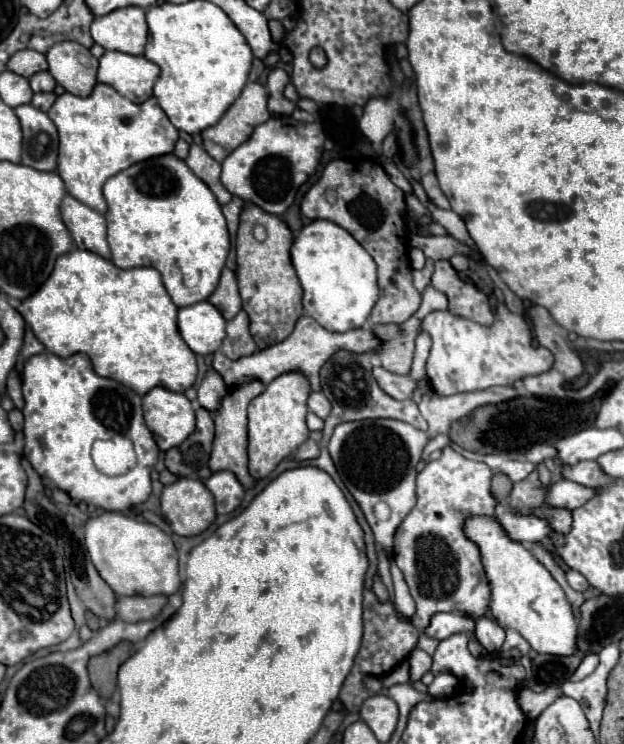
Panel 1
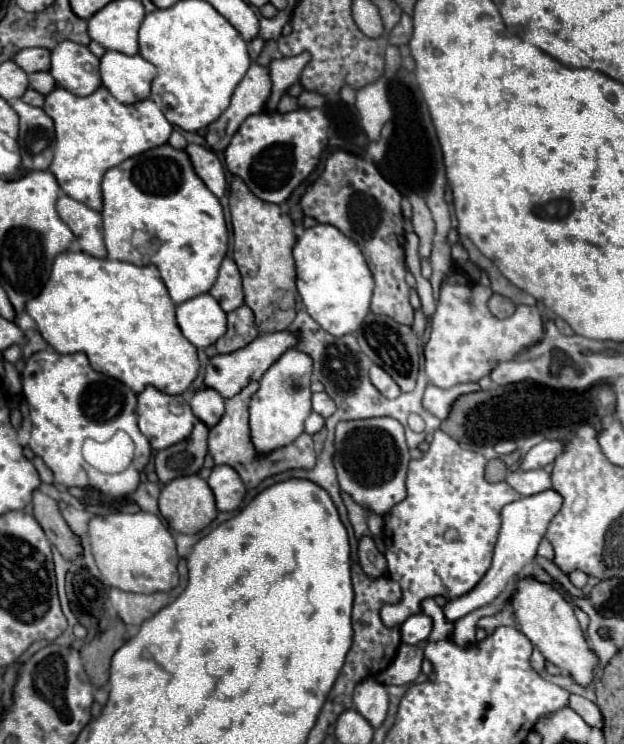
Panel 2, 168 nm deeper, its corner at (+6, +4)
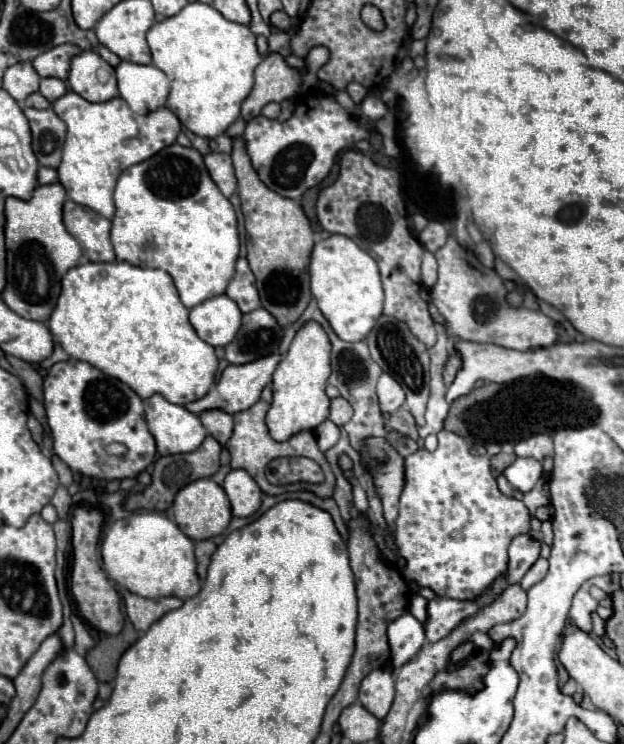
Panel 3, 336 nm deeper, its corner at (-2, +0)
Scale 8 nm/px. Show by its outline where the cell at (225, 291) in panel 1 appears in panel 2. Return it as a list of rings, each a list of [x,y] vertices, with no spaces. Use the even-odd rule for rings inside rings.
[[[225,258],[221,268],[219,268],[219,276],[217,282],[213,284],[211,292],[209,292],[219,306],[225,312],[231,312],[235,308],[239,308],[243,304],[243,290],[241,290],[241,276],[239,270],[235,266],[235,262],[231,258]]]

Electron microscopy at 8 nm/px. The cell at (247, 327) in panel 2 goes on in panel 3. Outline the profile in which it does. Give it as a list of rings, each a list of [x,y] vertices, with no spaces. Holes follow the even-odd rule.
[[[265,310],[243,314],[243,324],[231,344],[225,346],[225,356],[231,364],[247,364],[277,352],[283,338],[283,328]]]

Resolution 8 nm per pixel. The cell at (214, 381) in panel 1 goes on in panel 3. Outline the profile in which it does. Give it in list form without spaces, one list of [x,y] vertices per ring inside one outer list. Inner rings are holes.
[[[207,410],[203,414],[199,414],[205,430],[217,438],[219,444],[227,444],[227,440],[231,438],[233,434],[233,416],[227,414],[227,412],[221,412],[221,410]]]

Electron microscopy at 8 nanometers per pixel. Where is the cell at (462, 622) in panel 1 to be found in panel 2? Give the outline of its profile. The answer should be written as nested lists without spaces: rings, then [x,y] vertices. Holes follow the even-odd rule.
[[[421,612],[421,614],[409,616],[401,624],[401,638],[405,644],[419,644],[429,638],[431,630],[433,630],[433,620]]]

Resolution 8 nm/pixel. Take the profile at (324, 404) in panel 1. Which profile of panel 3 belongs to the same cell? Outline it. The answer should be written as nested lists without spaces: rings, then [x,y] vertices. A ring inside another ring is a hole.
[[[341,396],[331,400],[331,408],[329,410],[331,410],[329,420],[333,420],[337,426],[345,426],[349,422],[349,418],[353,416],[353,406]]]

